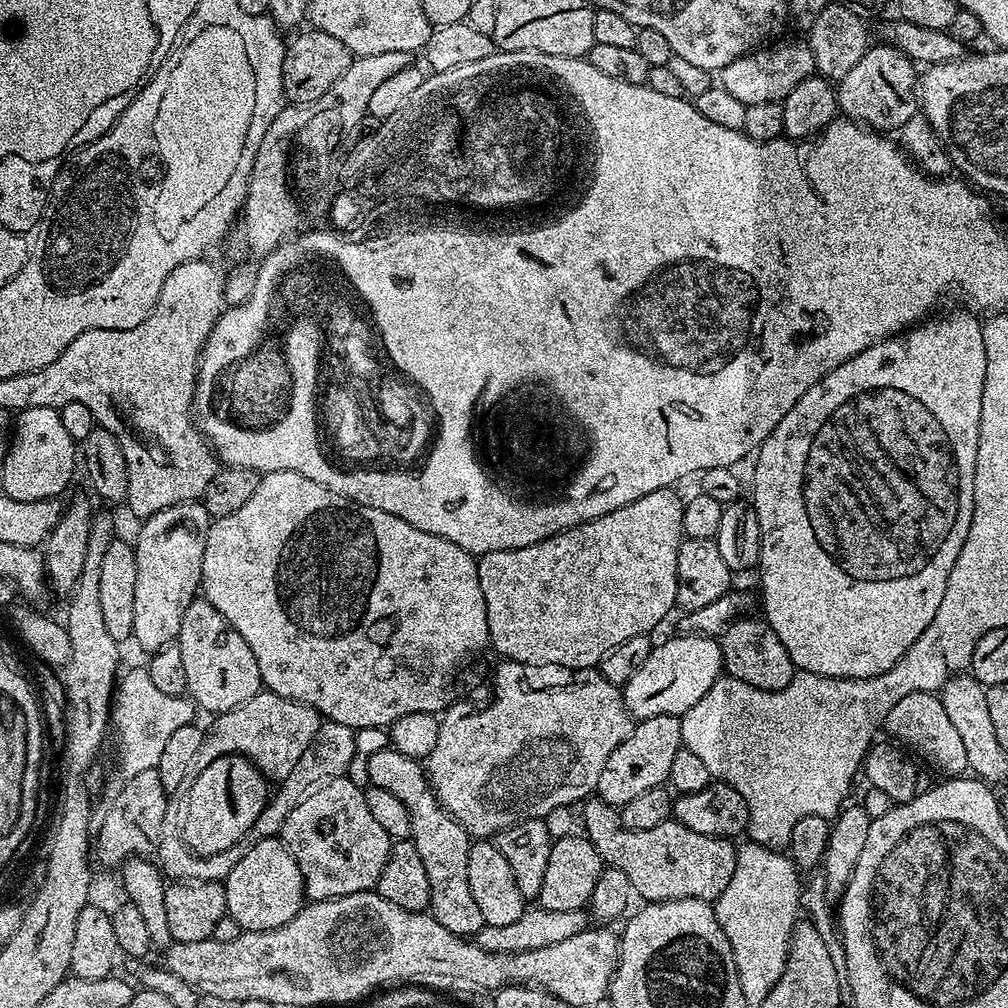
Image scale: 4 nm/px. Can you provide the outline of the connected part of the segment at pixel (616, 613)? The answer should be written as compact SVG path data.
M675 487L654 490L618 510L610 510L610 514L602 514L590 522L582 522L564 532L554 534L542 542L534 542L534 546L522 546L514 550L498 550L476 561L478 566L478 582L482 582L482 598L486 598L486 618L488 619L488 638L491 647L504 660L513 660L526 666L550 666L557 664L563 668L596 668L600 660L614 650L614 646L622 646L630 638L647 636L655 633L655 628L676 608L676 587L678 586L678 550L680 541L685 539L682 530L682 510L684 500L676 493Z

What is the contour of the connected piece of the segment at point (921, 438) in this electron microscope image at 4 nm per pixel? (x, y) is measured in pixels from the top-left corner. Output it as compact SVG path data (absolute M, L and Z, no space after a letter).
M960 311L964 312L950 313L948 320L925 319L899 334L889 336L887 340L880 340L874 346L862 350L857 356L847 360L842 366L838 366L832 372L825 374L819 382L810 386L810 390L806 390L806 394L802 394L802 398L798 398L798 402L788 411L786 418L782 418L782 422L778 422L778 426L774 426L774 430L766 437L764 443L755 453L756 477L752 480L752 497L750 497L750 500L756 509L758 526L760 527L758 573L760 572L760 592L764 595L762 616L763 619L768 621L768 625L772 627L774 634L778 634L778 638L782 638L782 646L786 646L786 654L790 654L793 664L799 671L813 672L819 676L829 676L839 680L865 680L866 678L874 678L878 674L886 674L886 670L890 670L890 666L894 666L898 662L898 658L902 658L902 654L906 654L906 650L910 650L910 646L914 646L914 642L918 642L918 634L922 634L922 630L926 630L926 626L930 626L930 622L934 622L934 614L938 610L938 605L942 602L942 594L946 594L946 578L950 578L950 570L954 570L954 562L958 562L958 554L962 554L966 534L970 534L970 522L974 514L974 478L976 477L980 419L982 418L982 390L986 382L986 342L984 341L981 321L979 319L976 321L972 317L975 315L971 311Z

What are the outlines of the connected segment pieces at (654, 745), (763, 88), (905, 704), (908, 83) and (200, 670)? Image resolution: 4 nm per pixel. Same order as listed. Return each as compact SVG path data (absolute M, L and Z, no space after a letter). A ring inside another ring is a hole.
M658 714L658 718L646 718L633 727L632 732L606 758L606 767L598 777L595 795L613 806L622 806L638 798L646 790L661 787L670 774L674 754L682 746L682 726L680 717Z
M800 41L776 42L750 52L742 58L730 62L718 74L721 87L729 90L734 98L746 105L756 105L758 102L783 101L798 83L813 75L815 64L813 52L807 43Z
M915 692L906 694L902 702L894 702L894 710L890 710L886 721L886 732L889 732L893 736L889 737L903 745L913 757L923 761L933 773L941 772L939 774L941 777L960 778L969 771L962 737L957 734L946 715L946 709L942 706L939 695L931 692Z
M883 42L873 43L856 65L835 85L836 107L847 119L881 134L899 130L918 115L918 68L902 50Z
M193 600L186 614L182 614L178 643L186 669L187 695L203 711L205 708L211 714L219 714L234 710L262 691L254 650L246 646L242 634L238 634L238 630L234 630L234 626L230 626L208 600Z

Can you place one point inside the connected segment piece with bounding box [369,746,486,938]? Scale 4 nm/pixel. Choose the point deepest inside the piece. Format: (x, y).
(444, 845)

